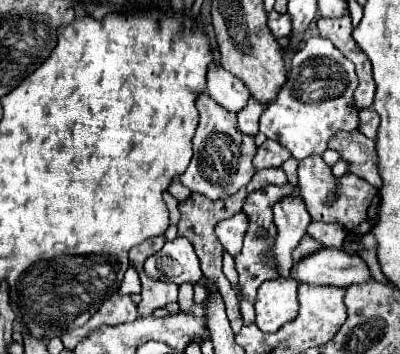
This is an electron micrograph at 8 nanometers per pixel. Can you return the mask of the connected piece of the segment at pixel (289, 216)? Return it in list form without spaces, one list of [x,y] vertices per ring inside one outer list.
[[[297,188],[293,190],[293,194],[289,198],[277,202],[273,214],[275,214],[277,238],[275,238],[273,246],[269,248],[269,252],[265,252],[265,256],[275,260],[275,270],[279,272],[279,276],[289,276],[291,266],[293,266],[291,252],[295,250],[295,246],[307,232],[311,216],[305,210],[303,198]]]

